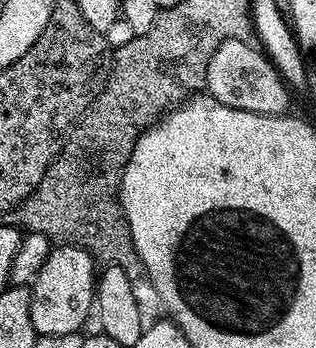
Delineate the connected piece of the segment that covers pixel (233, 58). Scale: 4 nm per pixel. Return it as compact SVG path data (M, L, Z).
M229 39L213 51L207 64L206 92L213 99L241 111L253 111L257 115L274 117L288 112L287 104L293 99L287 83L283 80L278 68L262 48L251 46L250 40Z

